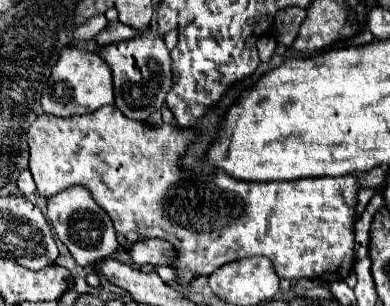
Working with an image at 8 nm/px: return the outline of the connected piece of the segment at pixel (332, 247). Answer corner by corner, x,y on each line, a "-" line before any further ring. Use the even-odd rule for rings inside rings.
109,104
109,106
101,106
91,114
81,114
81,116
69,116
69,118
61,118
61,116
53,116
53,114
41,114
27,132
27,144
29,144
29,170
35,178
37,190
43,198
49,198
73,184
81,184
85,188
91,190
95,202
109,214
109,218
113,220
115,232
137,232
143,238
161,238
167,240
175,252
177,258
175,262
171,262
171,268
175,268
177,272
177,280
183,286
189,286
191,280
195,276
209,276
211,272
215,272
217,268
221,268
227,262
239,260
239,258
249,258
249,256
267,256
273,262
273,268
277,272
279,278
287,278
287,280
301,280
301,278
309,278
309,280
321,280
321,282
335,282
335,280
345,280
349,276
349,272
353,270
353,246
355,246
355,234
353,234
353,218
355,218
355,204
357,204
357,178
353,174
345,174
345,176
323,176
323,178
303,178
301,182
237,182
237,178
229,178
229,174
225,174
223,170
215,170
211,174
193,174
189,170
183,170
179,166
181,156
187,152
187,146
193,144
197,138
197,130
193,128
179,128
175,124
167,124
163,122
161,126
153,126
147,122
133,122
129,118
125,118
117,106

